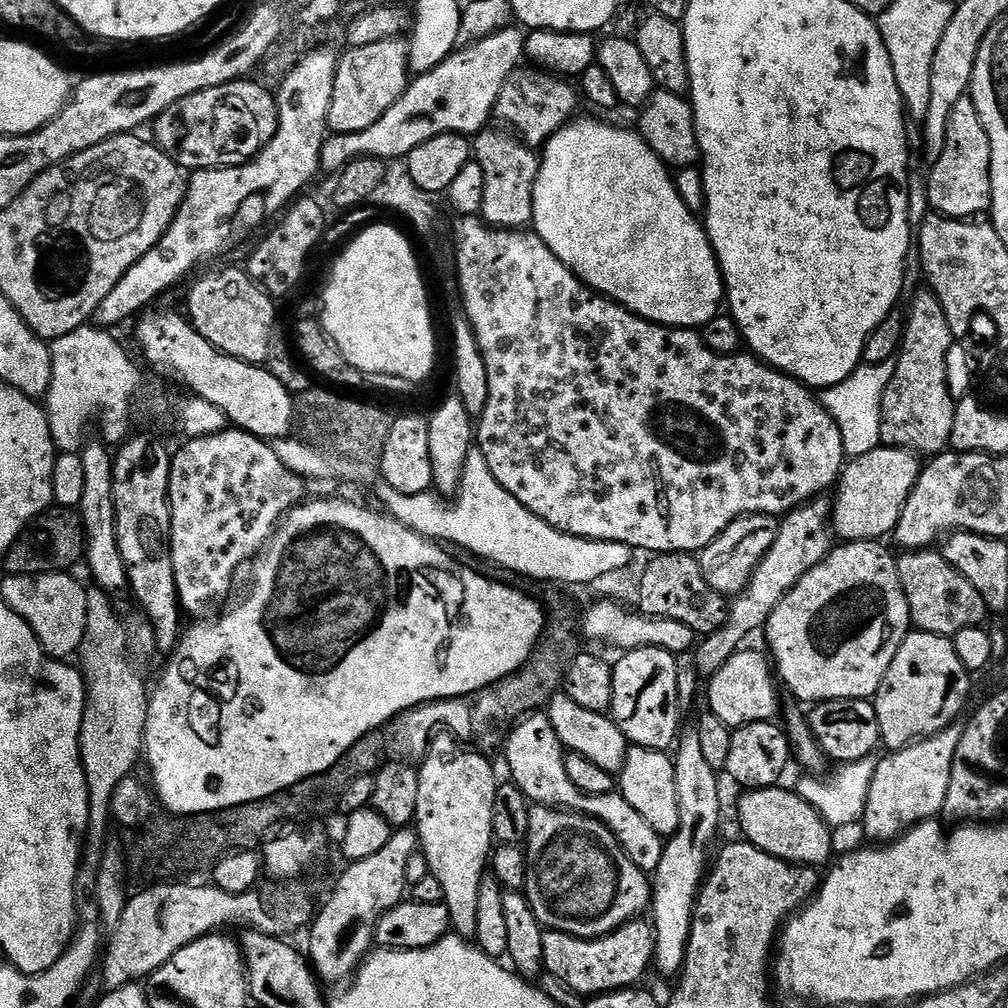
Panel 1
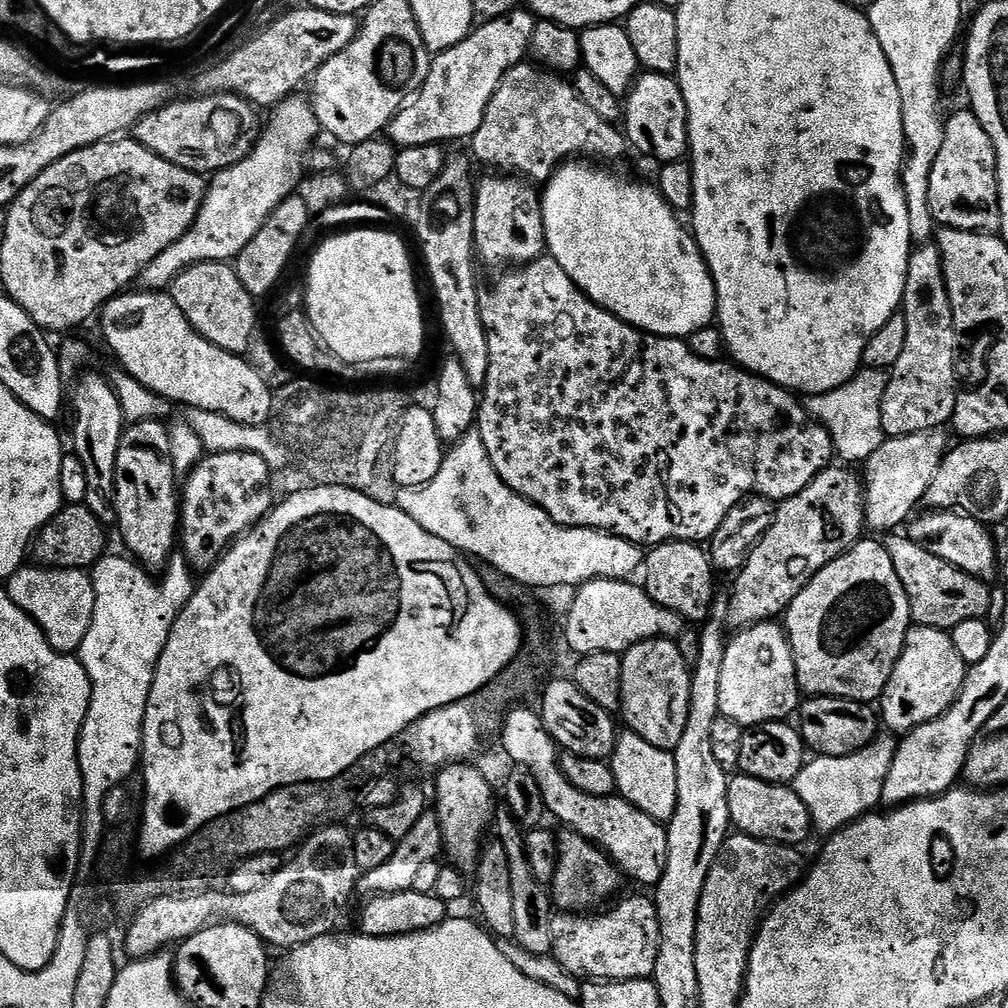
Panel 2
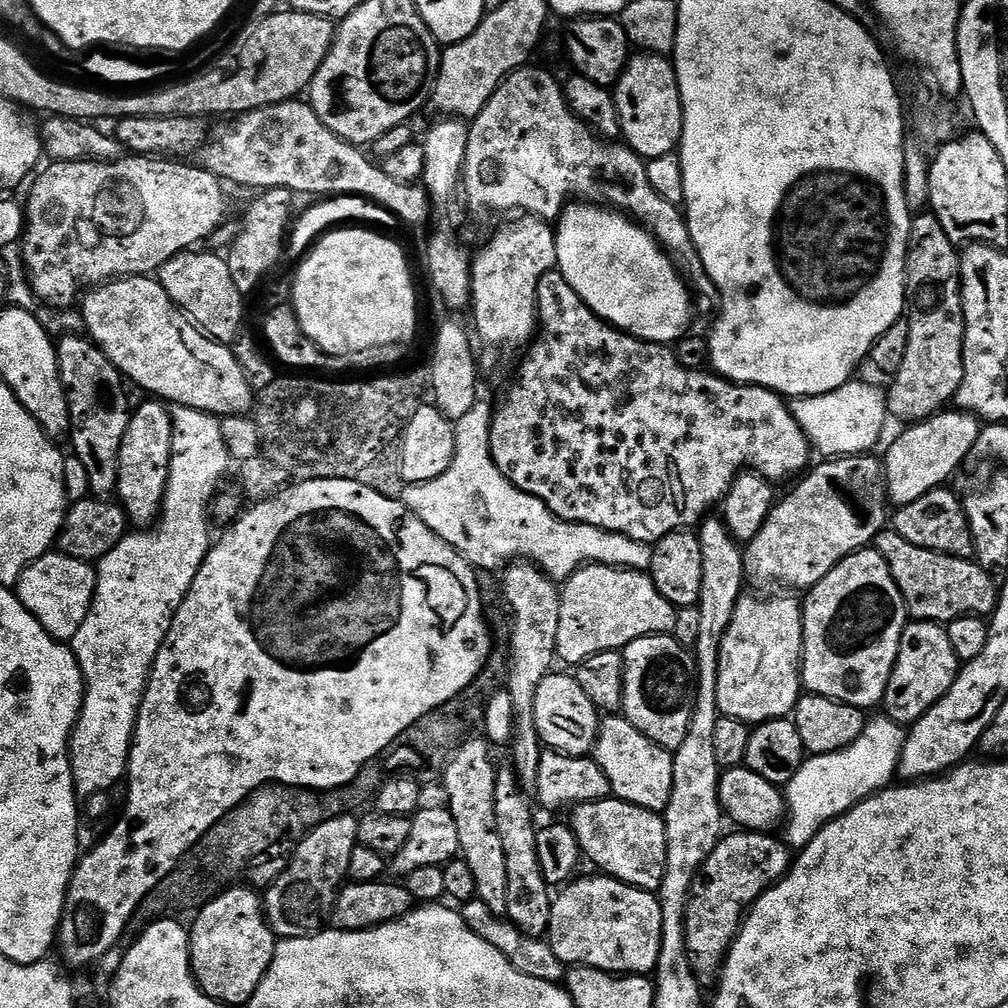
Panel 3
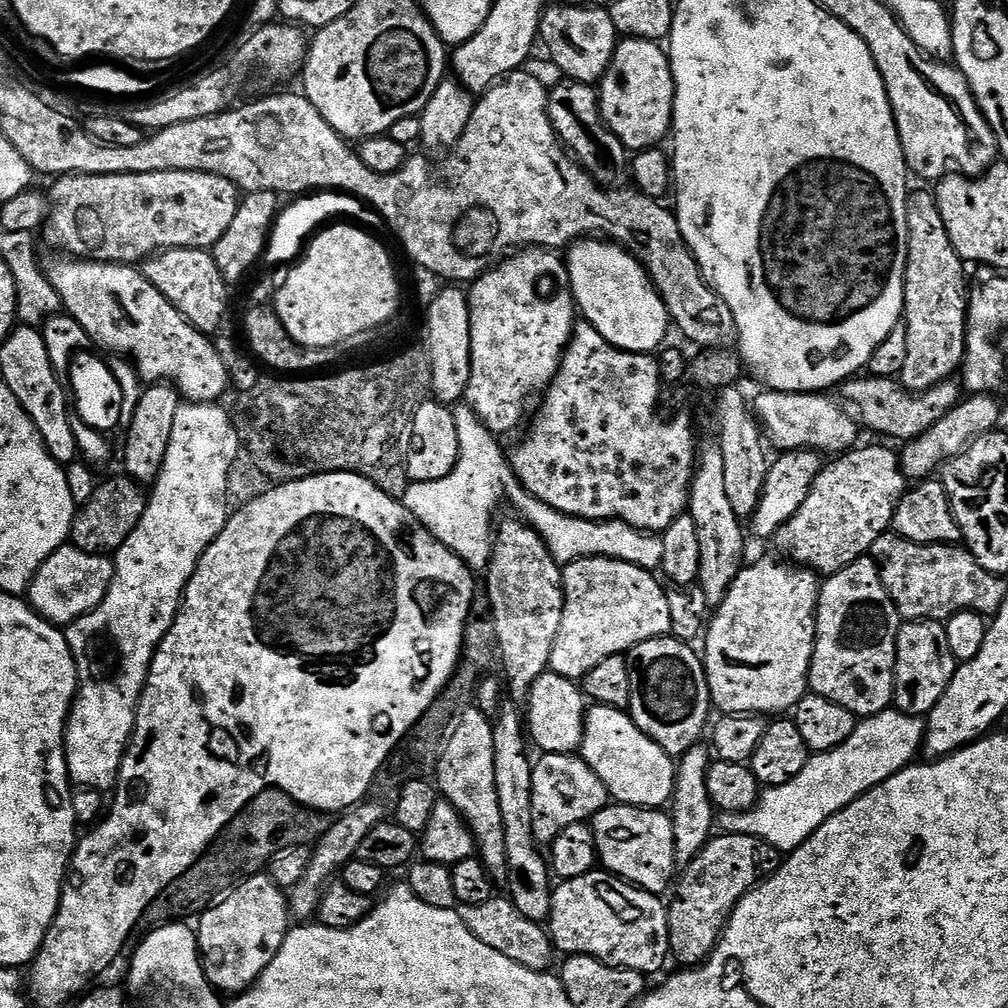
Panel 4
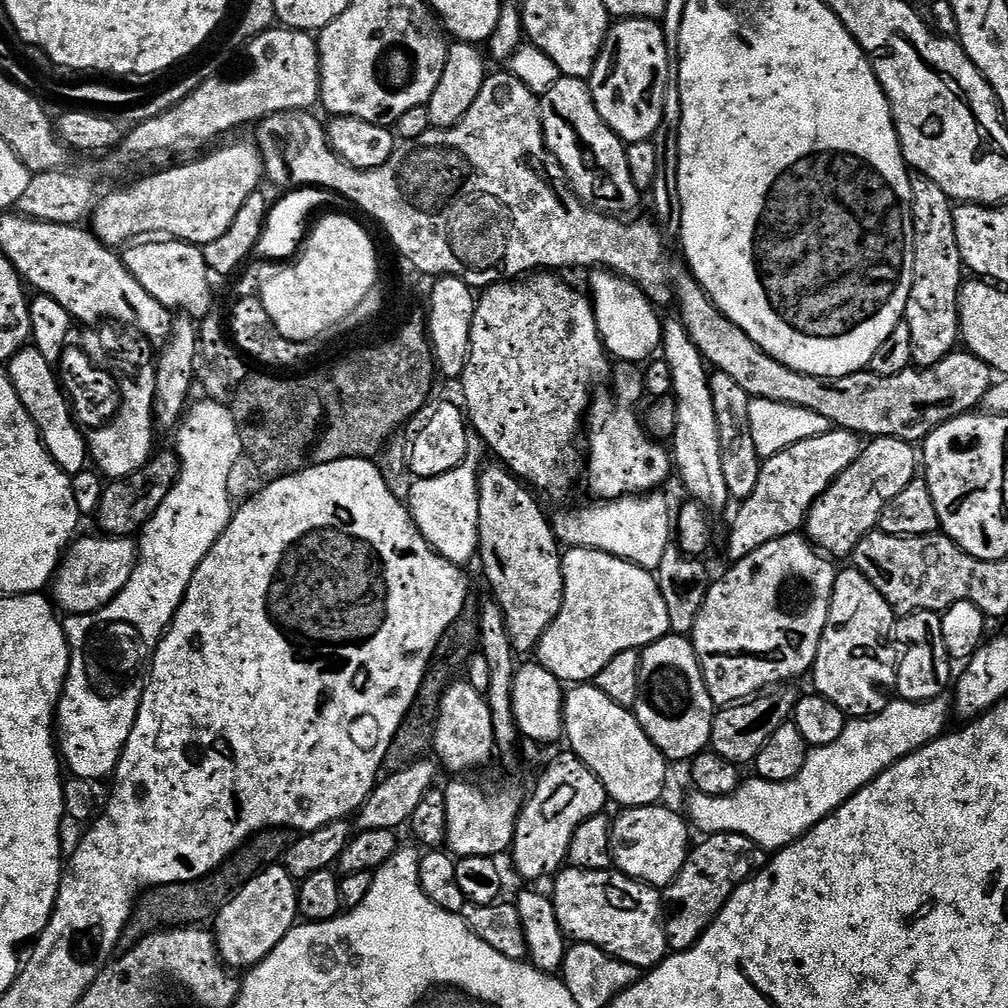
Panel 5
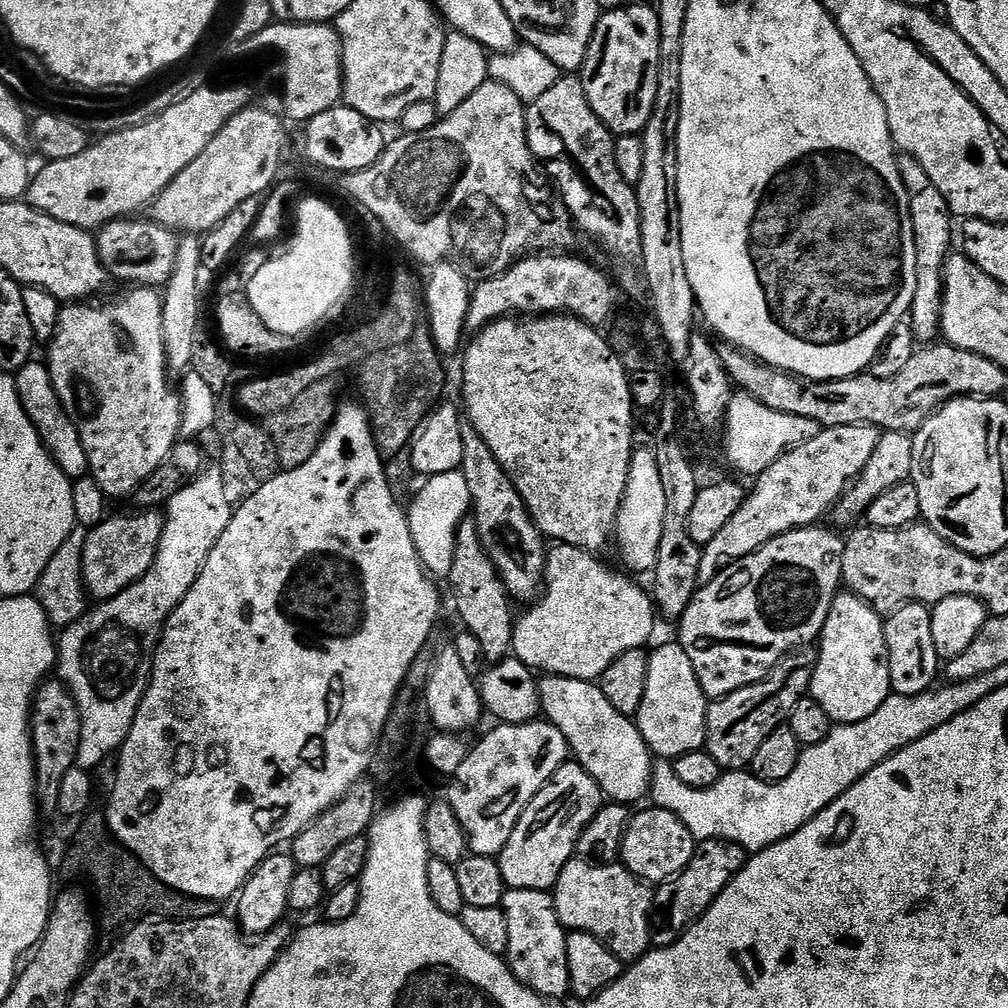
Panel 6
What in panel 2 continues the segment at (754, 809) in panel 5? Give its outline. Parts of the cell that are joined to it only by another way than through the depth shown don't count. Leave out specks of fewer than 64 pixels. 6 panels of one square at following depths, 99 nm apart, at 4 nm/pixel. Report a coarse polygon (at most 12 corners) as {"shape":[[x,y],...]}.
{"shape":[[895,735],[845,757],[817,755],[794,787],[817,833],[880,804]]}

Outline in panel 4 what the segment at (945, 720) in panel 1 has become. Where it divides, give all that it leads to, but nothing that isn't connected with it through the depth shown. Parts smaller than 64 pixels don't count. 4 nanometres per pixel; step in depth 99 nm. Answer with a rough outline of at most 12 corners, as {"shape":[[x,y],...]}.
{"shape":[[910,620],[896,636],[892,698],[927,717],[958,661],[939,620]]}

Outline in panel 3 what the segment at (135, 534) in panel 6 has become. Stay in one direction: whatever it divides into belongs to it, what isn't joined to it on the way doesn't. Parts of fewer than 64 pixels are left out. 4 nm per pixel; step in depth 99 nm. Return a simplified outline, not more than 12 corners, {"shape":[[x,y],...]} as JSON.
{"shape":[[50,550],[14,589],[40,625],[70,642],[96,593],[87,560]]}

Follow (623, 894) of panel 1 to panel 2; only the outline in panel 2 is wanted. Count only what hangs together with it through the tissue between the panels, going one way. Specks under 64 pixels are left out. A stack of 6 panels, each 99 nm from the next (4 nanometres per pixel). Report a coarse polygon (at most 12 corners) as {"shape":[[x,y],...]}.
{"shape":[[571,830],[556,842],[553,905],[564,914],[603,909],[620,869]]}

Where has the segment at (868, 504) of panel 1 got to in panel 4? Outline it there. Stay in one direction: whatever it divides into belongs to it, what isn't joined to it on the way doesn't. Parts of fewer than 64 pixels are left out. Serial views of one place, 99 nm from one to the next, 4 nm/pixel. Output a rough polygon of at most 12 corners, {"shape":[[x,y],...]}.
{"shape":[[972,394],[903,445],[909,481],[929,479],[977,436],[993,431],[1000,404]]}

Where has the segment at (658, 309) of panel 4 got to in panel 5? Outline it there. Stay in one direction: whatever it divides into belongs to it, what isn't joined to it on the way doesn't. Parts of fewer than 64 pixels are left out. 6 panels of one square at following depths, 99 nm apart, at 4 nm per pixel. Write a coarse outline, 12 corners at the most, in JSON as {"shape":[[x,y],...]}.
{"shape":[[615,272],[591,273],[590,299],[609,357],[655,357],[662,316]]}

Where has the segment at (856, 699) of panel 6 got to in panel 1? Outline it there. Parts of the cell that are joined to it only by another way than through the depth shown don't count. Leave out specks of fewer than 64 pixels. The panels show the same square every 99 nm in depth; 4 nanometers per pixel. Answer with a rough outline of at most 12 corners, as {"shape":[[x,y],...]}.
{"shape":[[833,547],[778,602],[797,701],[875,697],[913,627],[896,556]]}

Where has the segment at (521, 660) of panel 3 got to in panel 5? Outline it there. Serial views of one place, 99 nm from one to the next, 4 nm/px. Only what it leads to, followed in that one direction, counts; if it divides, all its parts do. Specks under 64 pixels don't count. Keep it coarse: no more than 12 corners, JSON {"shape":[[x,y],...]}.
{"shape":[[499,463],[478,478],[478,564],[512,649],[564,597],[549,513]]}

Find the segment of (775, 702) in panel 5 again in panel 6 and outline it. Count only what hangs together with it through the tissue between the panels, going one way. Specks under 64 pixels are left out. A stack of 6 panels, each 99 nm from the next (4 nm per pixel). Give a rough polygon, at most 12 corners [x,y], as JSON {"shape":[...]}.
{"shape":[[814,656],[772,674],[706,714],[706,751],[744,770],[812,686]]}

